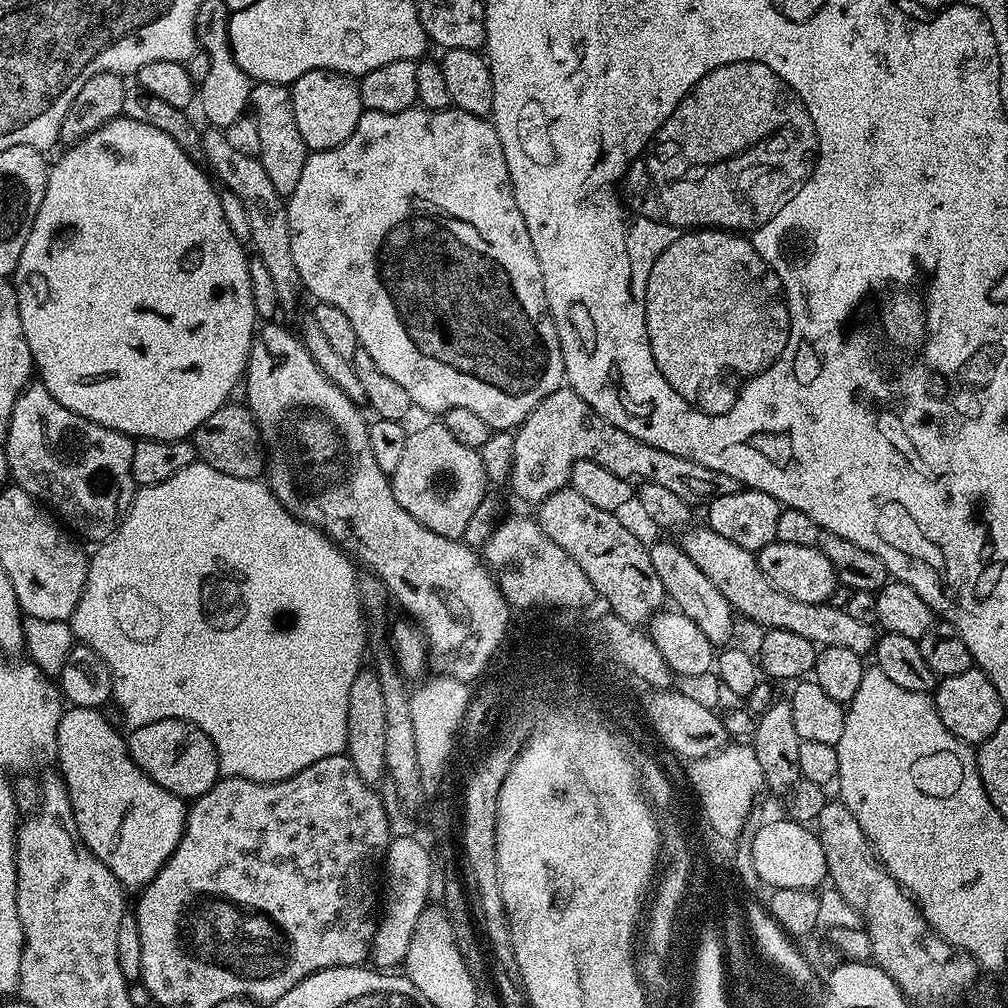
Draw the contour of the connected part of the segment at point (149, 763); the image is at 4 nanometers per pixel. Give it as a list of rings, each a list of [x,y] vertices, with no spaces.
[[[159,720],[138,726],[127,733],[126,743],[132,760],[158,786],[181,798],[206,794],[221,779],[214,742],[197,724],[187,720]]]

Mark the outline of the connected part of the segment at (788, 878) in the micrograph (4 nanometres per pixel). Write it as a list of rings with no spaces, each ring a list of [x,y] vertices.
[[[783,818],[784,820],[772,820],[769,824],[764,824],[752,836],[752,855],[750,861],[757,871],[761,885],[767,886],[769,889],[774,888],[810,888],[819,889],[820,883],[825,883],[828,875],[828,867],[826,866],[826,854],[822,854],[822,846],[820,845],[820,837],[816,835],[811,827],[798,824],[791,818]]]

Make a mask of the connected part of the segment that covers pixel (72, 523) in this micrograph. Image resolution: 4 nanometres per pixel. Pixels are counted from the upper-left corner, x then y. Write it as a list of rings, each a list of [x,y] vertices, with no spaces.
[[[39,382],[29,383],[28,387],[21,392],[18,402],[14,402],[14,414],[10,418],[10,426],[8,427],[6,458],[8,459],[8,470],[11,479],[14,481],[15,487],[26,490],[26,494],[30,494],[34,499],[40,501],[41,504],[51,509],[51,511],[55,513],[55,515],[59,517],[69,529],[76,528],[77,533],[75,532],[75,535],[77,537],[85,536],[88,540],[96,540],[95,542],[108,540],[115,534],[116,525],[120,523],[124,513],[127,512],[128,507],[132,505],[134,485],[132,482],[130,462],[134,458],[133,437],[125,436],[123,432],[115,432],[113,428],[103,428],[101,424],[95,424],[86,418],[82,418],[78,414],[74,414],[74,410],[64,408],[62,402],[58,402],[54,399],[50,394],[50,390],[46,390],[44,385]]]

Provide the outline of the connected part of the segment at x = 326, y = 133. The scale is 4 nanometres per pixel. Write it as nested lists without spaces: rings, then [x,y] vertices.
[[[327,68],[310,70],[290,85],[294,122],[298,122],[298,134],[310,150],[324,152],[328,148],[346,142],[358,126],[360,113],[365,111],[360,101],[360,86],[353,77],[343,72],[329,72]]]

